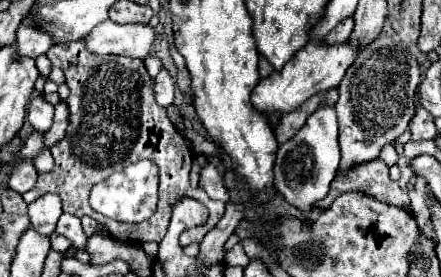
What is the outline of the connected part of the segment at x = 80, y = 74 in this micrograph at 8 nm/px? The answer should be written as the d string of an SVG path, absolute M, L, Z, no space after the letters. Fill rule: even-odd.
M82 41L52 45L46 53L52 67L60 67L66 75L66 85L70 89L68 111L70 123L66 127L64 139L52 147L54 169L48 173L38 173L38 183L22 195L26 203L42 197L44 193L56 193L62 199L64 213L72 213L76 217L90 215L100 225L106 227L110 237L124 243L144 243L144 241L162 241L166 235L172 205L178 199L192 197L204 203L210 211L208 223L202 227L194 227L186 231L186 245L198 243L224 215L224 203L212 201L206 191L200 187L190 187L188 173L192 167L192 151L186 139L176 131L176 127L168 121L166 109L154 101L152 85L154 81L144 69L142 59L118 57L118 55L92 55L84 49ZM150 159L160 167L160 201L156 213L142 225L122 225L116 221L98 215L90 203L88 195L92 185L106 179L110 173L124 169L132 161Z

